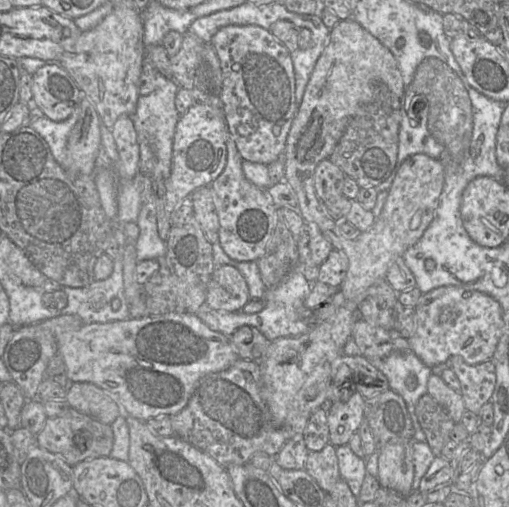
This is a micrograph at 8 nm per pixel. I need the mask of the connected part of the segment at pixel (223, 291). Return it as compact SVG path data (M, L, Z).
M231 265L217 266L207 286L206 304L218 311L240 312L250 300L247 282Z

